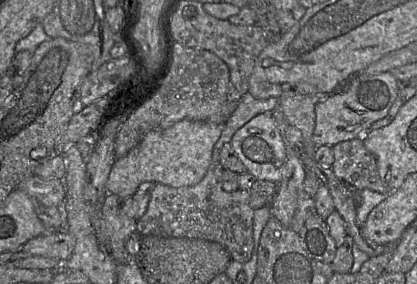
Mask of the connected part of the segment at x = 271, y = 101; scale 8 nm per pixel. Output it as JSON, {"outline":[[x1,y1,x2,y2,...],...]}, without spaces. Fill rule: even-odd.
{"outline":[[245,94,240,99,236,110,224,125,219,140,214,145,212,160,219,163,219,152,226,143,229,143,237,130,243,127,253,117,265,112,272,112,279,106,279,98,270,97,257,99,251,94]]}

